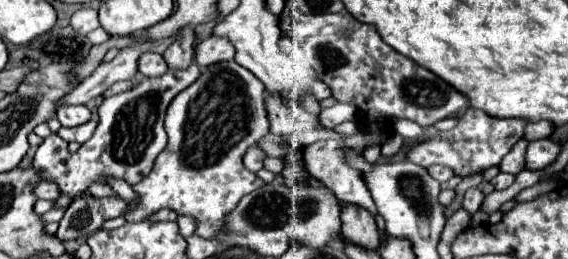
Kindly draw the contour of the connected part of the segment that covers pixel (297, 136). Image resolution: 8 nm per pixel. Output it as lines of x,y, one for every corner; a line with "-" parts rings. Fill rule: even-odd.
274,92
266,94
266,112
270,120
270,132
282,136
286,144
294,146
308,146
314,142
326,140
342,140
334,130
324,130
318,124
314,114
306,114
306,110
298,104
292,106

